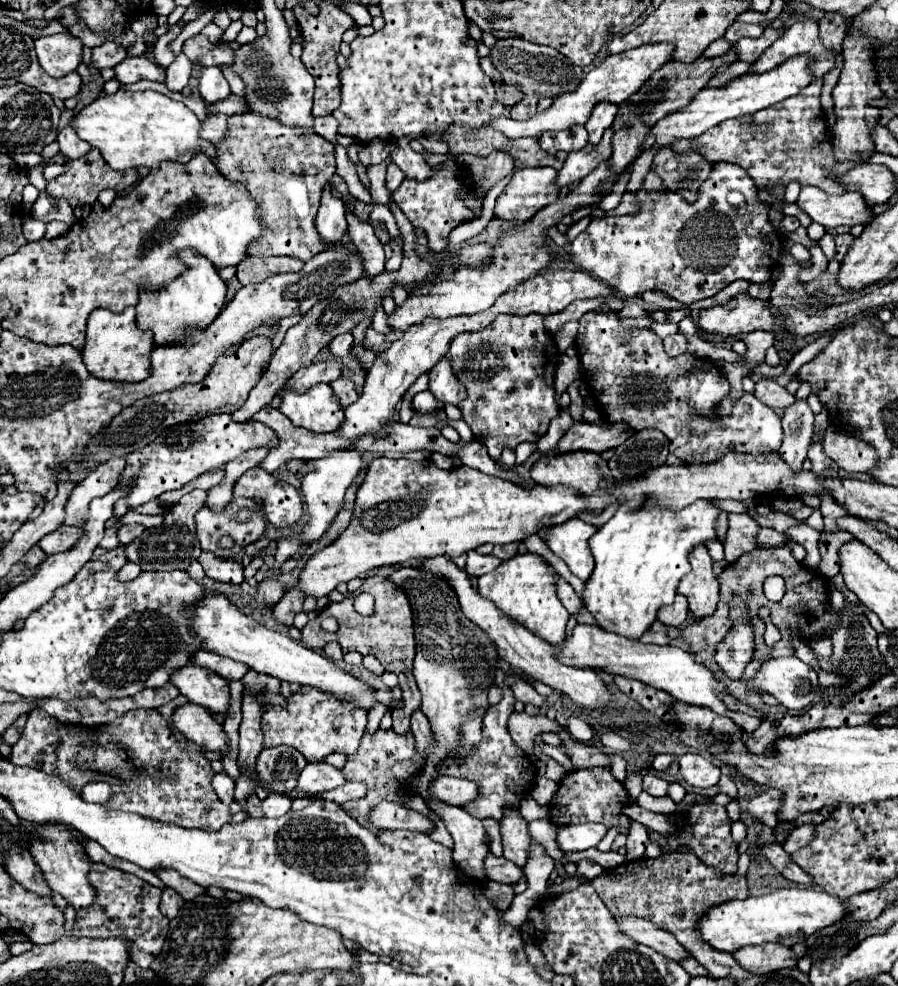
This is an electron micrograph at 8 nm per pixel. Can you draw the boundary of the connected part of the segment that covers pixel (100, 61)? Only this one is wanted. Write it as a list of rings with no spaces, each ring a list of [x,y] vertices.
[[[104,41],[100,47],[92,49],[92,67],[98,71],[112,69],[118,63],[122,63],[126,57],[128,53],[118,41]]]

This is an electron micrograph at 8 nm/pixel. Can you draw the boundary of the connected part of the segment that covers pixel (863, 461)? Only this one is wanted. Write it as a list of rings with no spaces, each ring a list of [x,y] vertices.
[[[832,425],[825,432],[823,447],[826,455],[848,473],[854,471],[870,473],[878,465],[876,449],[870,443],[856,441],[852,435],[838,431]]]

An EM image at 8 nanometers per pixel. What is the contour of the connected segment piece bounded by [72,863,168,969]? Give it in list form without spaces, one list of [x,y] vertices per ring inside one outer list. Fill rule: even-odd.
[[[94,863],[88,879],[96,887],[98,897],[92,903],[92,907],[88,907],[76,915],[76,923],[74,923],[72,933],[76,937],[118,937],[118,935],[124,935],[132,941],[132,947],[130,947],[132,961],[138,967],[148,969],[150,963],[160,953],[166,933],[168,933],[168,919],[158,909],[162,889],[152,887],[150,883],[138,879],[132,873],[124,873],[120,869],[106,867],[104,863]]]

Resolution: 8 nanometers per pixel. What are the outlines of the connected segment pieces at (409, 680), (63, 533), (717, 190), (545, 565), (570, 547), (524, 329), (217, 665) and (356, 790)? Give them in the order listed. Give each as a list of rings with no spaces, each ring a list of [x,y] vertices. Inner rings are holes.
[[[374,575],[368,577],[368,593],[372,593],[376,597],[376,609],[372,617],[362,617],[354,611],[352,597],[346,597],[342,603],[330,603],[326,605],[314,619],[308,621],[308,625],[302,629],[302,643],[310,649],[322,649],[326,643],[330,641],[338,641],[342,651],[358,651],[362,655],[374,655],[386,671],[392,671],[398,675],[398,685],[402,687],[402,699],[404,699],[404,707],[400,711],[392,711],[392,729],[396,731],[396,735],[406,735],[410,731],[410,717],[416,709],[420,709],[422,705],[422,695],[418,691],[418,685],[414,681],[412,675],[412,663],[414,663],[414,655],[416,655],[416,641],[414,641],[414,621],[412,621],[412,609],[410,603],[404,595],[404,591],[400,591],[400,587],[392,585],[390,581],[386,581],[386,577],[382,575]],[[326,617],[334,617],[338,621],[338,631],[336,633],[328,633],[322,629],[322,619]]]
[[[60,525],[56,531],[52,531],[50,535],[44,535],[44,539],[40,539],[38,547],[46,553],[46,555],[52,555],[52,553],[60,553],[60,551],[66,551],[70,549],[76,539],[80,537],[82,529],[80,527],[64,527]]]
[[[724,161],[714,163],[712,173],[698,189],[694,203],[688,203],[682,195],[668,189],[662,191],[656,201],[646,189],[636,191],[634,197],[638,201],[636,213],[622,217],[596,217],[590,221],[586,231],[572,241],[572,263],[578,269],[602,279],[624,297],[640,297],[644,291],[656,289],[684,305],[712,297],[736,279],[746,279],[750,283],[770,281],[772,267],[778,265],[778,255],[782,253],[782,239],[770,225],[770,205],[760,201],[756,185],[742,167]]]
[[[526,553],[502,561],[500,567],[496,567],[496,571],[482,575],[478,579],[478,591],[484,599],[492,601],[508,619],[524,625],[540,639],[552,645],[560,645],[564,641],[564,629],[570,615],[556,597],[554,583],[556,571],[550,567],[550,563],[536,553]]]
[[[568,519],[568,523],[562,523],[560,527],[552,527],[548,535],[548,547],[556,557],[560,557],[568,569],[580,577],[582,581],[588,581],[594,571],[594,559],[588,547],[588,539],[598,529],[594,525],[588,525],[580,519]]]
[[[530,313],[524,317],[516,315],[498,315],[496,321],[488,327],[484,327],[478,333],[464,333],[452,339],[450,351],[458,351],[458,355],[452,355],[452,365],[456,369],[456,377],[464,383],[468,391],[468,401],[460,405],[460,409],[466,405],[468,413],[464,421],[474,433],[474,439],[484,443],[490,457],[494,461],[500,459],[500,453],[508,449],[516,449],[520,443],[536,443],[538,437],[546,435],[548,425],[554,417],[558,417],[560,409],[554,401],[556,389],[554,389],[554,371],[556,371],[556,343],[552,335],[542,325],[542,315]]]
[[[204,649],[194,655],[192,663],[208,669],[210,673],[226,677],[228,681],[238,681],[238,679],[242,679],[242,675],[246,675],[250,671],[250,667],[244,663],[238,663],[234,659],[228,659],[228,657],[222,657],[212,651],[204,651]]]
[[[348,781],[346,785],[342,785],[340,789],[322,793],[324,799],[330,799],[334,803],[346,803],[346,801],[354,801],[354,799],[362,799],[362,795],[368,793],[368,787],[364,787],[364,783],[356,783],[356,781]]]

